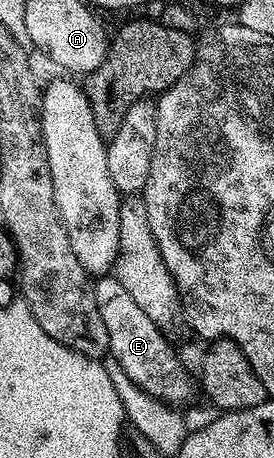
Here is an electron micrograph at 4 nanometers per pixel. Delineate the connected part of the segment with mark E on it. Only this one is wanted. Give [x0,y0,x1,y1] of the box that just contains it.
[93,277,195,405]

